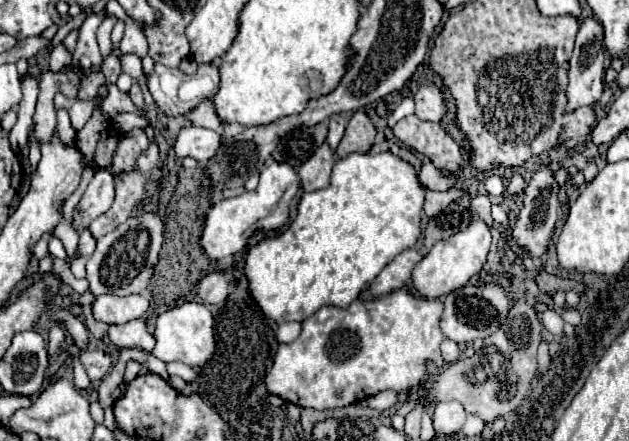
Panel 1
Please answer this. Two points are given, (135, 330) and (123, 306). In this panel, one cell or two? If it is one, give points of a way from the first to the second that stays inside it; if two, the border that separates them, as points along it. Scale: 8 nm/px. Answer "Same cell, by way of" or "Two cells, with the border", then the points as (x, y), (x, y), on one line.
Two cells, with the border (110, 324), (123, 325), (124, 323), (134, 321), (134, 319), (145, 318)

